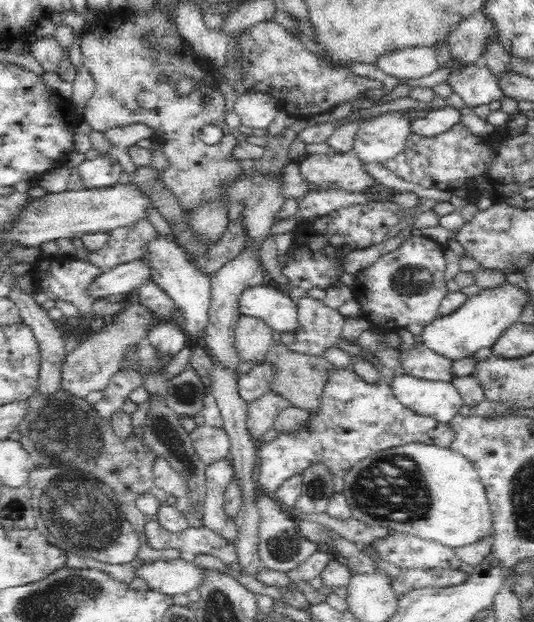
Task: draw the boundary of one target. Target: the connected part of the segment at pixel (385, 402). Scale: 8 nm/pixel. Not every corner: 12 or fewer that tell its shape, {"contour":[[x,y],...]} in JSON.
{"contour":[[332,365],[305,424],[258,444],[275,493],[319,464],[342,493],[371,453],[450,449],[448,422],[406,408],[382,377]]}

